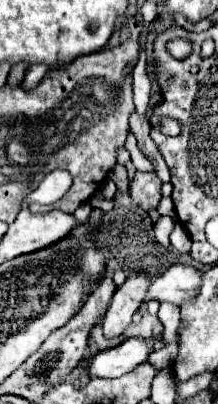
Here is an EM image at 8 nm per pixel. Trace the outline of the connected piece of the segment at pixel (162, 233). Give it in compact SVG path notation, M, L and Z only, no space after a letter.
M160 217L160 219L158 219L158 223L154 225L156 239L158 239L158 243L160 243L162 247L170 247L170 241L168 241L168 237L170 237L170 233L172 233L174 225L176 225L174 217Z

